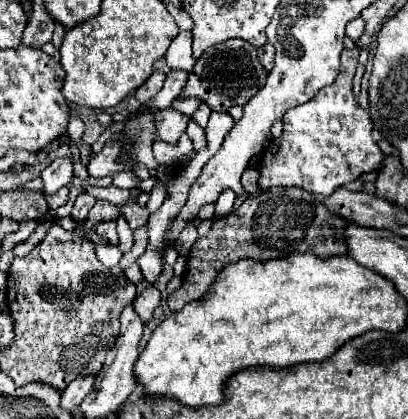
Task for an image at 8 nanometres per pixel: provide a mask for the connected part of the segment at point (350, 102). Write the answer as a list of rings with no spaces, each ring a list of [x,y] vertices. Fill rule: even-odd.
[[[360,48],[344,50],[338,78],[330,86],[324,86],[322,92],[318,92],[306,104],[298,104],[298,108],[290,108],[290,112],[286,112],[282,118],[282,136],[274,138],[260,158],[258,184],[262,190],[272,186],[298,186],[308,192],[328,196],[336,188],[356,180],[360,174],[378,170],[382,166],[384,154],[370,136],[370,116],[364,108],[360,108],[352,94],[358,52]]]

